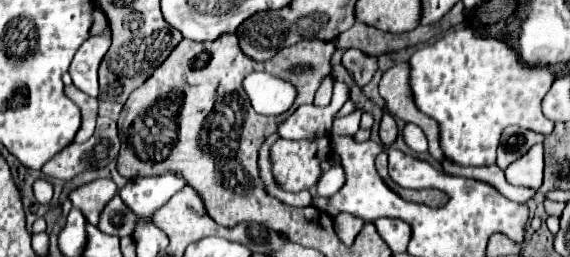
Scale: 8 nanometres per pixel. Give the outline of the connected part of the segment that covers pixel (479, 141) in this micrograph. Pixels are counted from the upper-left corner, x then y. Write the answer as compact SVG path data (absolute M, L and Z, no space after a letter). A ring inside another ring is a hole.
M472 29L448 31L436 43L424 45L422 49L418 49L410 57L408 65L410 65L410 87L412 87L412 97L416 107L428 117L438 121L440 147L444 151L444 157L458 165L472 165L472 167L494 165L500 135L508 125L518 125L542 135L548 135L554 129L554 123L548 121L540 111L540 101L548 93L554 81L554 75L548 69L522 65L518 53L510 49L504 41L490 39L490 37L484 37L484 39L476 37Z

